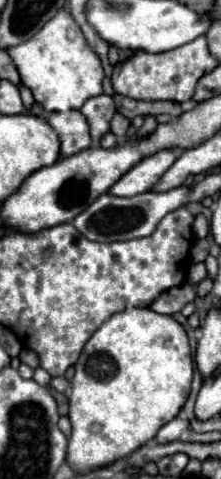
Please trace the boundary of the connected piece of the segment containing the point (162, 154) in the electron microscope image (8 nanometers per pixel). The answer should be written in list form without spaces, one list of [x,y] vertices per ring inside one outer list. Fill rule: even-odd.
[[[162,149],[154,155],[144,157],[138,161],[130,171],[126,171],[112,187],[110,193],[116,197],[132,197],[150,191],[160,177],[170,169],[170,165],[176,161],[174,151]]]

